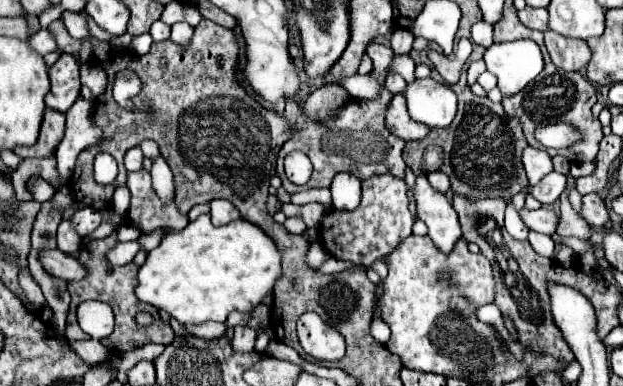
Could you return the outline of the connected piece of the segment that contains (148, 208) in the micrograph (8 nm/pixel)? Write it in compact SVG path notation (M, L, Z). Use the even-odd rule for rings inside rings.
M147 170L129 172L127 188L131 190L131 208L127 212L127 222L141 228L145 234L157 228L169 228L177 232L189 224L187 216L183 216L175 204L163 204L159 200Z

